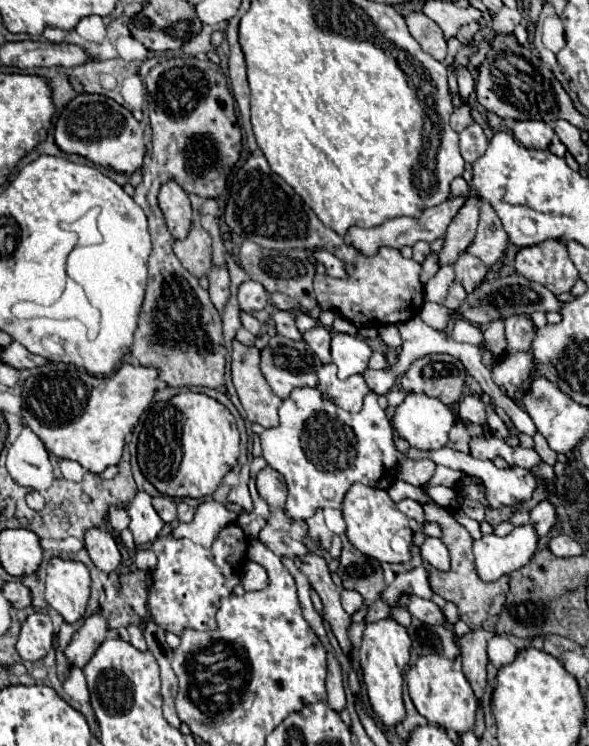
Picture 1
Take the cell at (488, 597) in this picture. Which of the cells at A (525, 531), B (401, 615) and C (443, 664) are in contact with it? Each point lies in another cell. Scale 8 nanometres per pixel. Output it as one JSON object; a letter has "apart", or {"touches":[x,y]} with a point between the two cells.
{"A":{"touches":[477,573]},"B":"apart","C":"apart"}

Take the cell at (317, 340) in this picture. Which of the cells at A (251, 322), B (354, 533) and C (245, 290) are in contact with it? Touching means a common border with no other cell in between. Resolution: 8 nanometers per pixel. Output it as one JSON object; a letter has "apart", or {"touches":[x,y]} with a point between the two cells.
{"A":"apart","B":"apart","C":"apart"}

